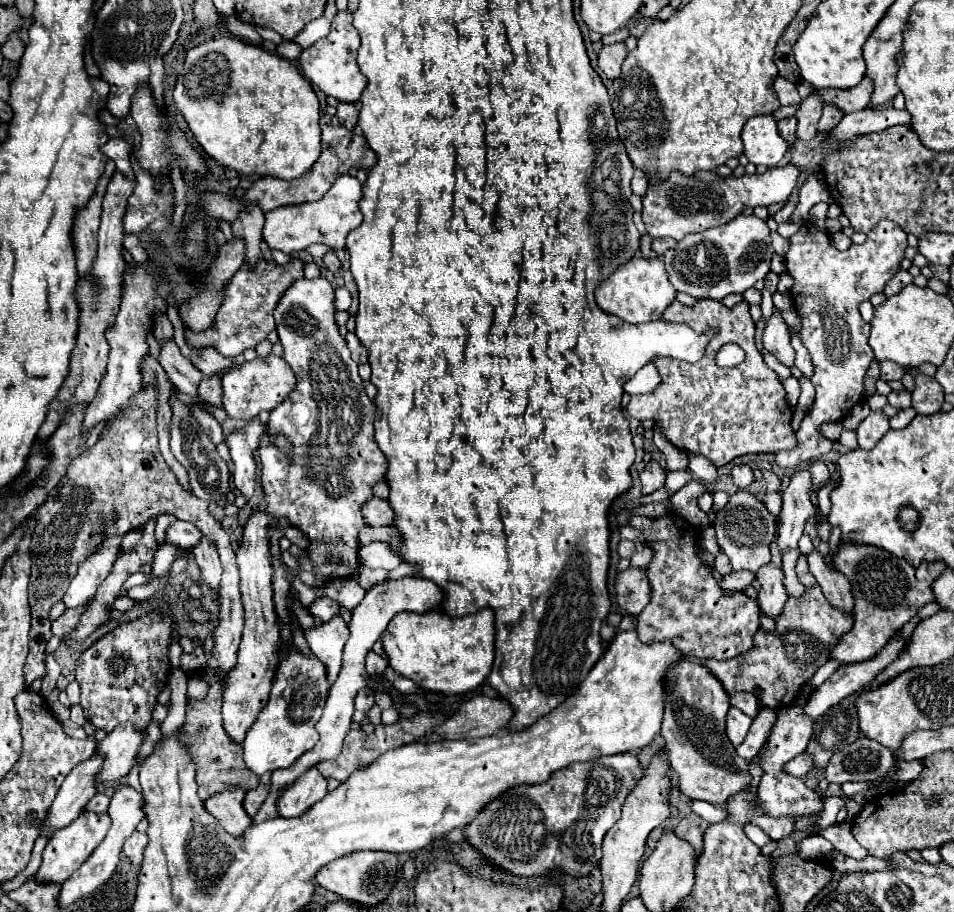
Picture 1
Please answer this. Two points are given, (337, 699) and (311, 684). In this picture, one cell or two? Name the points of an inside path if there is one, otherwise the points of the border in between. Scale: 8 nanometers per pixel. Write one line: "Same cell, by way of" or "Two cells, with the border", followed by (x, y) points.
Two cells, with the border (312, 748), (316, 746), (317, 740), (319, 739), (319, 733), (318, 731), (316, 731), (316, 723), (320, 720), (320, 717), (322, 716), (331, 684)

